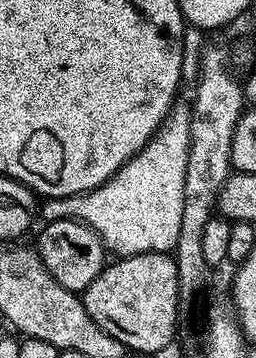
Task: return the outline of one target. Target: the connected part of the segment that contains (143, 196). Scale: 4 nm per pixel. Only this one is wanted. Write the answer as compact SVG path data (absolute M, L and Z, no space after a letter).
M173 104L167 119L156 130L156 134L109 181L102 183L97 189L91 189L89 193L45 200L42 205L43 220L81 221L99 235L105 250L112 252L113 249L120 257L133 257L139 253L168 253L175 250L178 231L182 227L182 199L186 187L186 159L190 151L192 122L191 108L187 104L180 104Z

